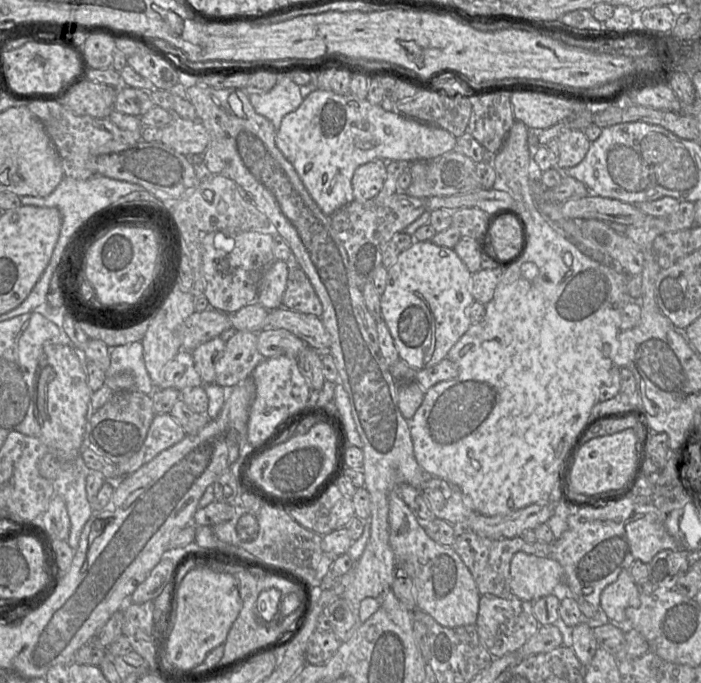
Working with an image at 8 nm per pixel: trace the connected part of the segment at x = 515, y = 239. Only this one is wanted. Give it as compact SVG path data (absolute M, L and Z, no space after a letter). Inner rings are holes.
M510 215L499 218L492 226L491 239L498 257L502 260L511 258L521 244L519 223Z

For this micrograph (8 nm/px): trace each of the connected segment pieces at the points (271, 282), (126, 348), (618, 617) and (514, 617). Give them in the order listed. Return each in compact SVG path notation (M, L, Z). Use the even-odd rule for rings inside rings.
M275 260L262 276L257 289L256 302L266 310L282 307L289 269L285 261Z
M141 341L116 346L112 349L110 367L106 372L107 378L123 372L132 372L136 391L146 395L152 395L155 391L155 386L145 367Z
M623 569L616 581L606 586L602 591L600 607L609 621L618 623L617 626L626 633L632 628L627 625L625 610L628 607L638 608L641 603L639 596L636 583L631 577L629 569Z
M513 594L507 598L493 595L480 597L478 617L475 625L481 644L493 658L516 653L537 633L540 624L533 614L532 605L533 602L522 601Z

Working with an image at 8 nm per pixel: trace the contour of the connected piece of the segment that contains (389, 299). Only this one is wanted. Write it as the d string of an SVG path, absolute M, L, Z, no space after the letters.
M430 240L414 241L407 249L399 254L394 264L387 269L386 288L380 296L381 317L391 333L399 358L414 370L430 368L446 358L450 349L470 327L469 306L475 301L471 295L471 276L472 274L453 249L445 246L438 246Z

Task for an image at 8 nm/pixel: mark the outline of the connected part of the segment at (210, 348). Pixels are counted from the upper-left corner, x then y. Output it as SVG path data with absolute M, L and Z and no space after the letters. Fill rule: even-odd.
M215 337L191 352L195 369L203 384L215 382L216 366L223 356L225 344L220 337Z

